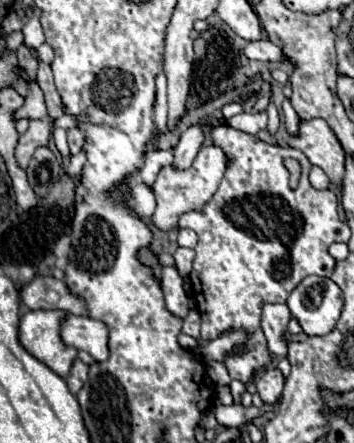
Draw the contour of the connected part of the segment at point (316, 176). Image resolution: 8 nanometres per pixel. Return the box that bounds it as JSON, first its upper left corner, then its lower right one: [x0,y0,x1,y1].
[310,166,330,188]

